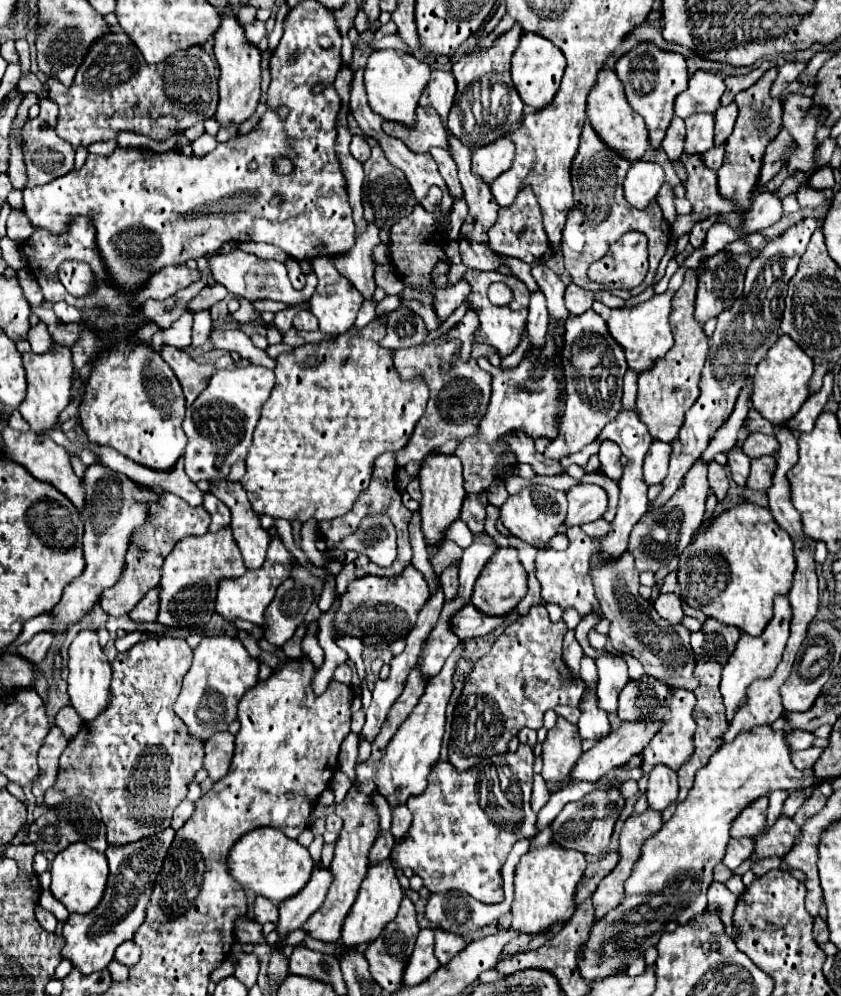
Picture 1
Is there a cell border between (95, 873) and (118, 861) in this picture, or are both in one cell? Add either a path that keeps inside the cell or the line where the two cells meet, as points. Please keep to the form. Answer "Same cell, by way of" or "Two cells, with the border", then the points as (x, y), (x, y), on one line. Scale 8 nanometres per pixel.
Two cells, with the border (89, 912), (97, 909), (97, 906), (101, 903), (102, 895), (105, 895), (110, 870), (107, 857), (104, 854)

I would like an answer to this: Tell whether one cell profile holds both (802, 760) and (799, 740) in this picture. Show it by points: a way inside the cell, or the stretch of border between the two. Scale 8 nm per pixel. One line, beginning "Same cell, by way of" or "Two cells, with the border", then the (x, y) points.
Two cells, with the border (791, 752), (806, 750), (807, 748), (811, 748), (811, 746), (814, 745), (822, 747), (823, 749)

